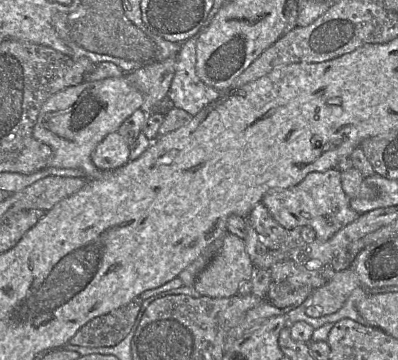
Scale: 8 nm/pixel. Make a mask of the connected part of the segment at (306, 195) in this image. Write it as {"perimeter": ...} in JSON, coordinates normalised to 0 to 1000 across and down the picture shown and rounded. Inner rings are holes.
{"perimeter":[[[832,467],[814,478],[776,481],[741,517],[678,525],[656,561],[716,636],[779,628],[794,647],[794,664],[822,669],[902,603],[905,594],[882,578],[879,556],[859,525],[857,478]]]}

